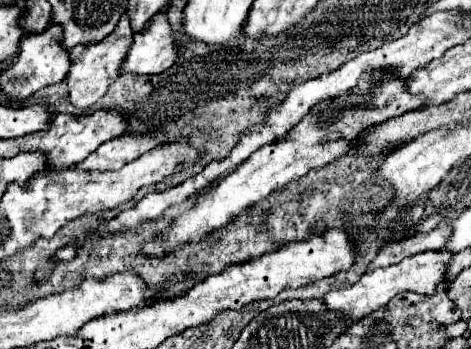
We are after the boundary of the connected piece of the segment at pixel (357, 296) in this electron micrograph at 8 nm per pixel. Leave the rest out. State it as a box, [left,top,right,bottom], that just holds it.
[321,250,451,322]

